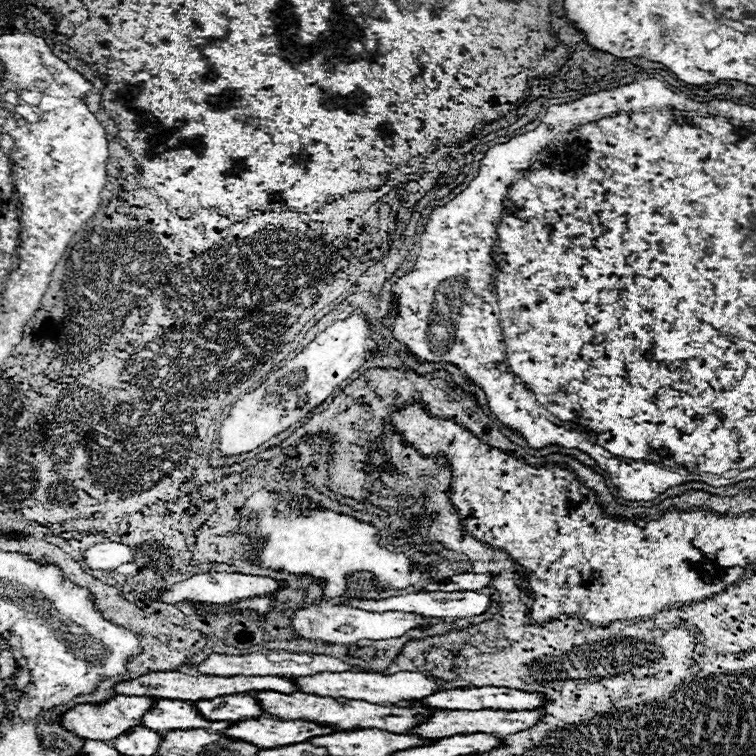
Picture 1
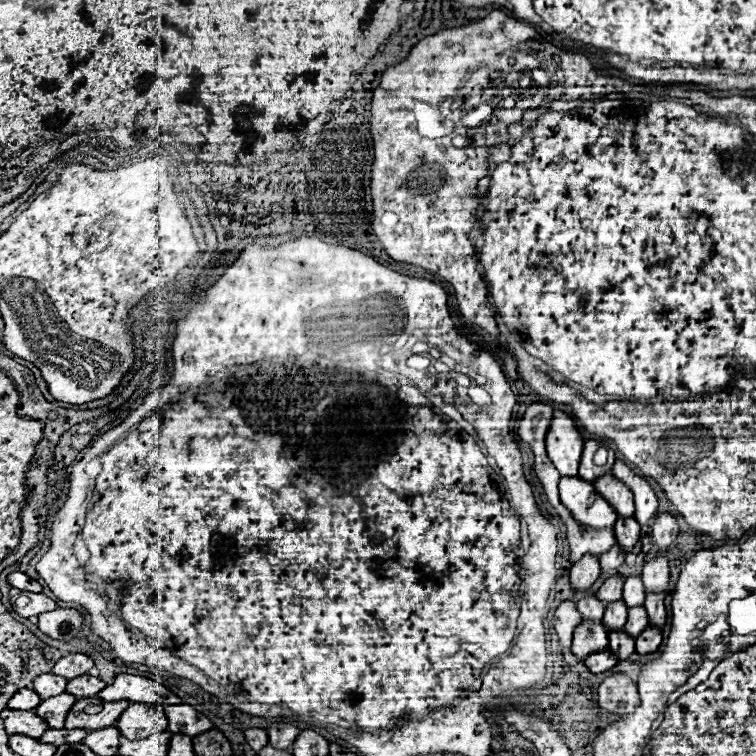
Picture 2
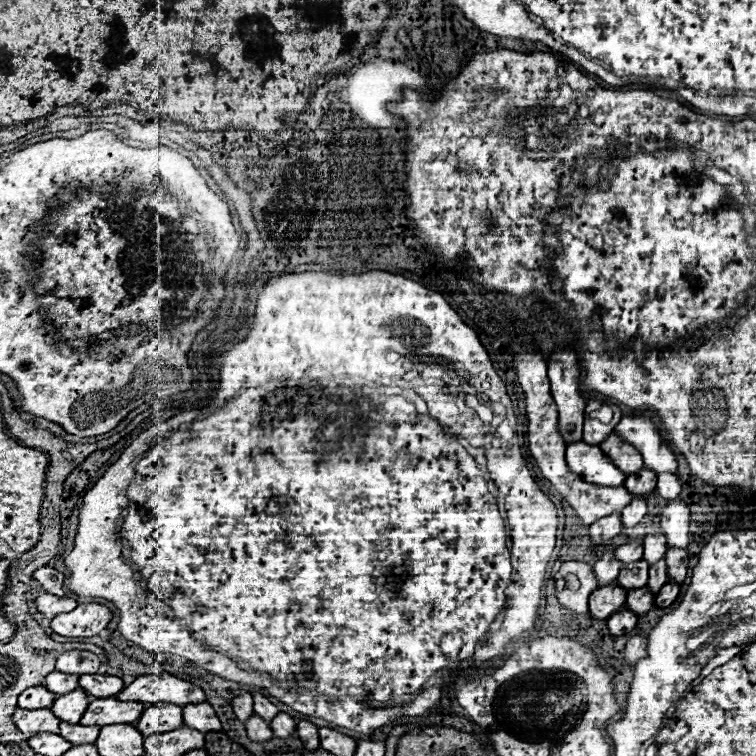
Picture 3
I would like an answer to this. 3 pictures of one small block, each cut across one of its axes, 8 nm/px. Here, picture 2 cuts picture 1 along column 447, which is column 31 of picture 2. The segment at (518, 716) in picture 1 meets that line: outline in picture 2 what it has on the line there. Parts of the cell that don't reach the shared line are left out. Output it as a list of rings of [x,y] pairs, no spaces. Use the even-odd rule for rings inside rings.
[[[6,708],[2,712],[2,720],[4,720],[8,734],[24,732],[24,736],[40,738],[44,734],[44,730],[48,728],[44,718],[40,718],[34,710],[8,710]]]

